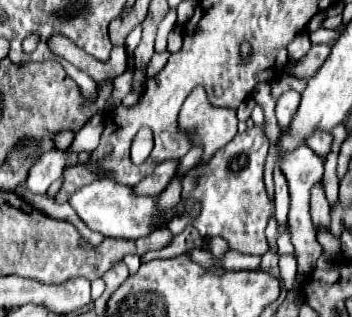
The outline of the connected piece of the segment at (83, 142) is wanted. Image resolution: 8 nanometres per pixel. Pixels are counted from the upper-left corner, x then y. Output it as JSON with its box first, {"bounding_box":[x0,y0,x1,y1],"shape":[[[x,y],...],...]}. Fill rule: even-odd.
{"bounding_box":[65,115,103,159],"shape":[[[95,115],[91,117],[85,127],[81,131],[77,131],[77,137],[73,141],[73,145],[65,151],[67,159],[73,155],[73,153],[79,153],[79,151],[93,151],[97,145],[99,145],[99,137],[101,137],[101,131],[103,131],[103,117],[101,115]]]}

